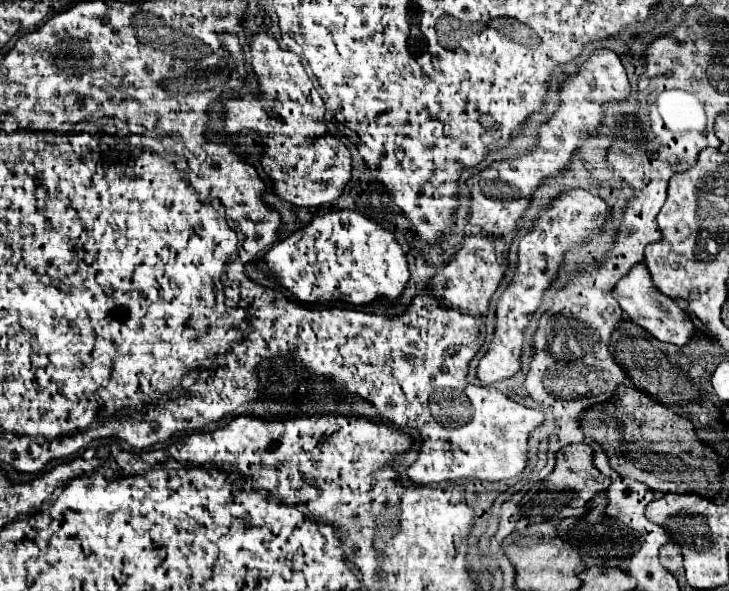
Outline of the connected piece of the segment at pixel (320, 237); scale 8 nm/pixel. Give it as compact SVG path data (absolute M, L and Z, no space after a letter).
M350 210L316 216L306 228L274 244L264 256L264 264L274 274L276 282L286 286L296 298L342 294L348 297L348 302L358 306L375 302L399 304L400 294L410 276L406 254L394 234Z

